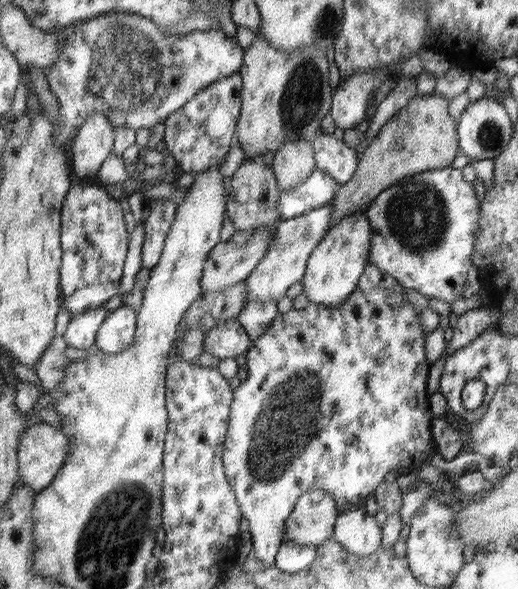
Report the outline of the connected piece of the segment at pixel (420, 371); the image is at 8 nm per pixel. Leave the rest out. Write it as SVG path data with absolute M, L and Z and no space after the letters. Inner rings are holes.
M369 264L365 268L357 290L350 295L348 301L340 309L330 309L326 305L308 303L303 310L293 309L284 314L280 313L273 320L272 326L248 350L245 356L247 377L234 390L223 460L226 467L224 472L232 485L236 501L242 509L242 518L246 518L249 523L254 552L265 569L276 566L277 554L286 537L286 520L293 515L301 496L309 490L321 488L329 492L334 500L338 501L338 513L342 514L350 507L365 504L366 498L370 494L374 494L377 488L384 483L386 474L390 474L390 472L397 472L397 475L403 472L414 473L434 458L434 454L437 452L434 436L432 436L434 415L432 415L428 401L430 395L428 374L430 374L431 363L426 358L426 348L424 348L428 333L420 327L420 312L413 310L402 295L405 291L393 276L384 274L377 266Z

